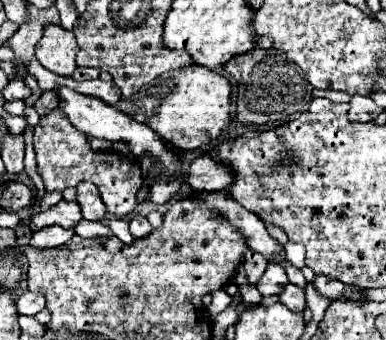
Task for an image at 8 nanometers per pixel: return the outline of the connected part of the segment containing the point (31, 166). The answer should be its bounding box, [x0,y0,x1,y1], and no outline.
[23,126,46,205]

